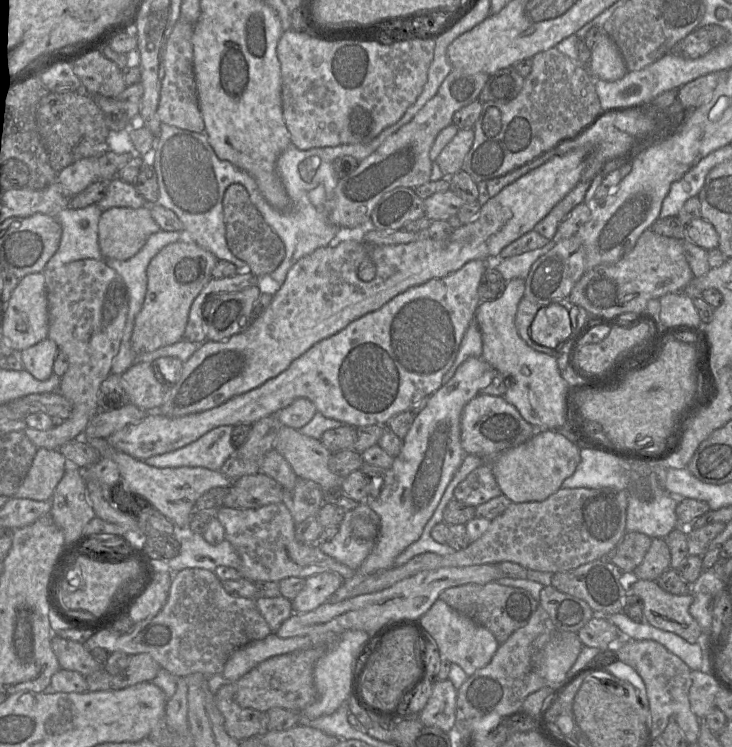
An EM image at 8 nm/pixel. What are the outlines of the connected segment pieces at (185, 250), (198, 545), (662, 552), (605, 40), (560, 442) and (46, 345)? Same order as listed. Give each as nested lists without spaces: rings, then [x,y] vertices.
[[[188,238],[165,246],[153,257],[147,267],[147,291],[140,312],[135,318],[131,336],[131,347],[136,355],[155,351],[161,347],[172,345],[183,339],[188,314],[192,302],[212,278],[211,272],[218,260]]]
[[[182,533],[179,555],[168,561],[170,571],[201,568],[214,572],[219,566],[239,569],[241,559],[228,540],[217,545],[209,544],[202,534]]]
[[[652,539],[643,561],[629,578],[656,581],[662,573],[670,568],[670,561],[671,553],[665,539]]]
[[[606,33],[591,48],[588,70],[593,78],[604,81],[619,80],[628,73],[617,45]]]
[[[536,430],[526,442],[508,449],[489,462],[497,484],[513,503],[544,501],[557,492],[580,463],[580,448],[555,430]]]
[[[46,338],[20,352],[24,369],[35,379],[45,381],[53,374],[53,363],[59,349],[57,344]]]

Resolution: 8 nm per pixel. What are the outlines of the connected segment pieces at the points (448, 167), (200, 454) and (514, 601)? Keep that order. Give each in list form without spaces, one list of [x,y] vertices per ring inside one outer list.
[[[461,129],[443,148],[435,163],[437,163],[446,177],[449,178],[461,170],[464,159],[473,145],[473,141],[473,129]]]
[[[230,425],[216,427],[182,448],[144,461],[157,468],[203,467],[218,471],[236,451],[231,443],[232,430]]]
[[[496,581],[448,588],[441,593],[439,599],[487,628],[495,636],[499,645],[504,643],[513,632],[525,626],[538,607],[538,602],[527,590],[504,586]]]

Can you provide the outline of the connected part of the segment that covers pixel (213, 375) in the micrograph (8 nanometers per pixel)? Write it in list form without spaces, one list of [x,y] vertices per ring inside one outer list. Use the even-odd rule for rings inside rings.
[[[580,147],[562,156],[553,157],[504,187],[481,206],[473,221],[454,229],[446,239],[423,237],[417,241],[396,245],[368,245],[359,235],[350,235],[337,241],[332,240],[328,246],[318,248],[299,259],[288,270],[285,281],[272,297],[269,306],[260,316],[253,319],[248,330],[224,341],[207,340],[200,344],[197,351],[183,363],[180,379],[167,390],[167,396],[156,412],[167,417],[180,417],[215,408],[232,397],[257,388],[278,376],[315,344],[338,333],[362,316],[380,309],[407,289],[453,273],[471,260],[482,259],[493,265],[492,259],[498,258],[503,248],[533,230],[534,226],[580,182],[586,157],[587,150]],[[365,258],[370,258],[376,266],[375,277],[370,281],[363,281],[358,276],[359,266]]]

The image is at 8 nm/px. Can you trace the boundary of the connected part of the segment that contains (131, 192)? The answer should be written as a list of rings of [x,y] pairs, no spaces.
[[[115,177],[107,182],[106,195],[96,205],[102,212],[116,207],[138,209],[146,205],[146,200],[139,194],[134,184]]]

